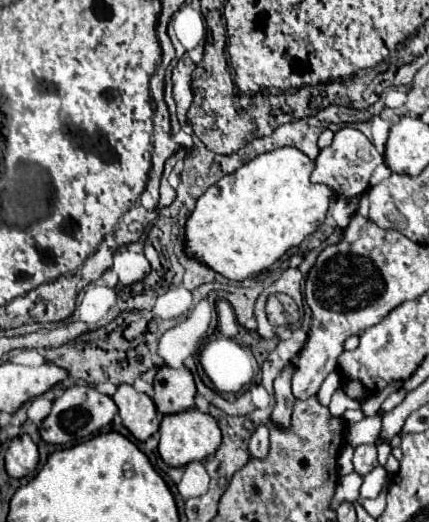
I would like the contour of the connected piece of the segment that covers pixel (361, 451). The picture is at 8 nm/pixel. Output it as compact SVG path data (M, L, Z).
M362 444L354 448L354 470L360 476L366 476L378 466L376 460L376 444Z

